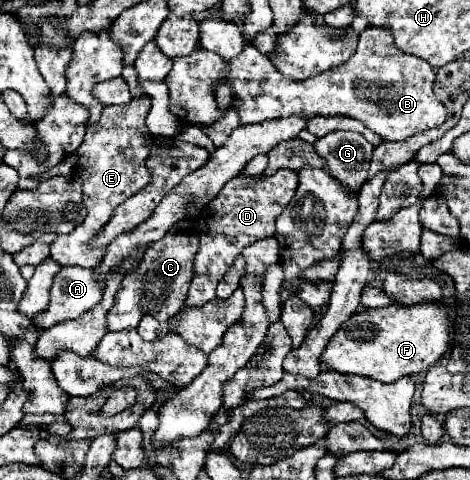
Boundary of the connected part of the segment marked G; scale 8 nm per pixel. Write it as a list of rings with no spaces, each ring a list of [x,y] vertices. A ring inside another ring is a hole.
[[[333,131],[315,141],[317,153],[327,161],[331,177],[351,191],[359,191],[367,181],[373,145],[353,131]]]

